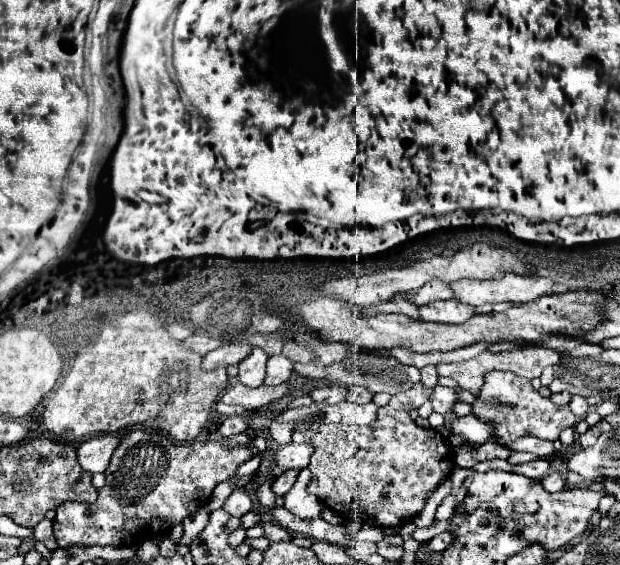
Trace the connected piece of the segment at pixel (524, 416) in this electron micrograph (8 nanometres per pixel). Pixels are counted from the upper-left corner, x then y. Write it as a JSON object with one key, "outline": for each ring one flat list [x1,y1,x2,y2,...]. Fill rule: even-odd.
{"outline":[[493,371,489,373,489,377,485,377,485,385,477,395,477,401,473,403,473,413,489,421,493,425,493,435,503,437,507,443,525,435,555,441,559,439,559,433,563,429,575,425,575,415,571,413,569,405,559,407,551,399,541,397,539,391,533,389,531,381,517,377,513,373,501,373,501,371],[485,399,509,399,509,407,503,409,501,405,489,405]]}

